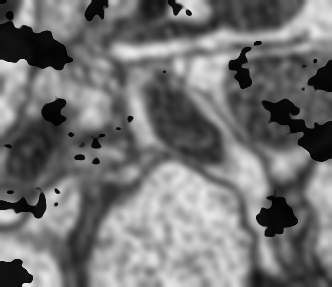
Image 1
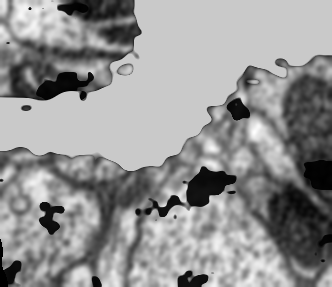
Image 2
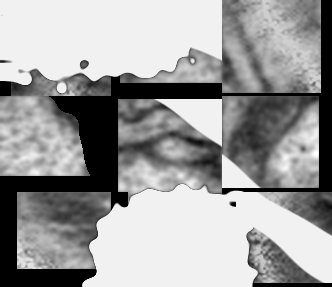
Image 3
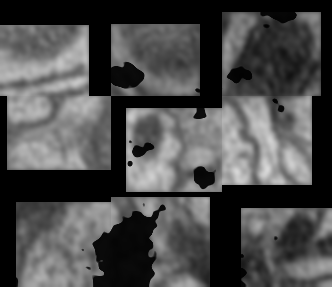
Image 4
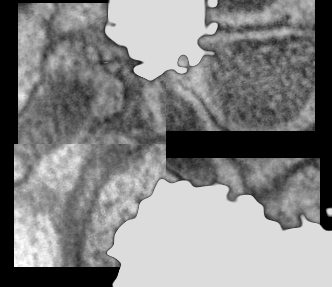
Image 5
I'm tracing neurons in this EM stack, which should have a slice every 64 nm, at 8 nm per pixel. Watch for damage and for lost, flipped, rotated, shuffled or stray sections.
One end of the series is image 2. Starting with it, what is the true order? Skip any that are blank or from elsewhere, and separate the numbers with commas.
2, 3, 4, 5, 1

